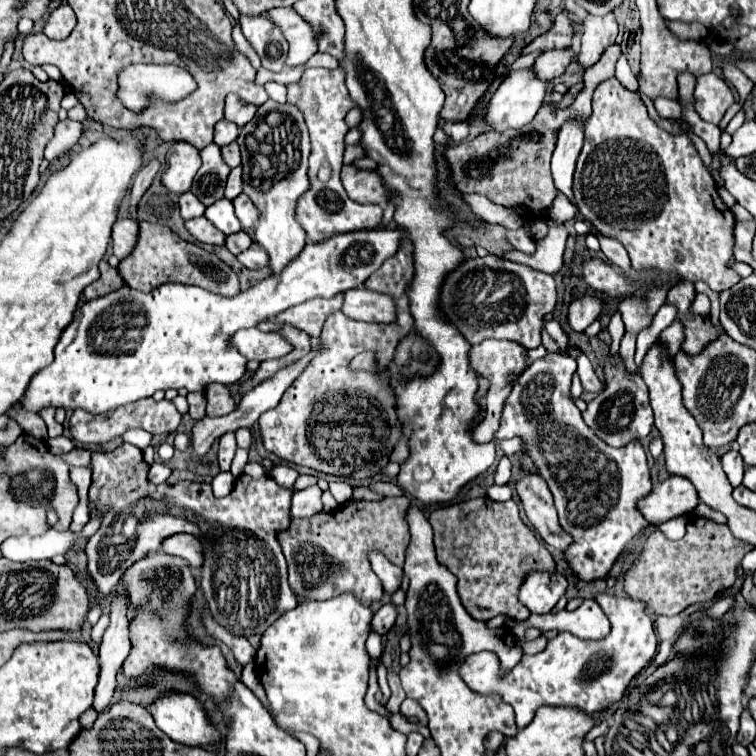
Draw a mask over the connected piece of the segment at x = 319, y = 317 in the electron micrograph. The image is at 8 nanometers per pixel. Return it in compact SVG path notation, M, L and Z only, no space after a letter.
M338 293L332 299L310 299L306 303L294 305L282 313L278 313L274 319L266 319L258 323L260 331L280 331L284 325L292 325L304 333L308 333L312 339L318 339L322 333L322 325L328 319L328 315L342 309L344 293Z

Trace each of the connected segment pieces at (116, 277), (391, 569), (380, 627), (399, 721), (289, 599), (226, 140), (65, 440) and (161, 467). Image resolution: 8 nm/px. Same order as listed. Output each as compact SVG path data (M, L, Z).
M104 259L104 261L100 263L100 279L98 279L98 283L92 283L92 285L84 291L84 297L90 301L90 299L102 297L102 295L106 295L106 293L110 293L110 291L116 291L116 289L122 287L122 285L124 285L124 281L122 281L120 273L118 273L114 267L110 267L108 261Z
M370 551L368 553L372 571L378 575L378 579L384 585L386 593L394 593L400 587L400 579L402 579L402 569L396 567L394 563L390 563L380 551Z
M392 603L388 605L382 605L376 613L374 613L374 619L372 619L372 629L376 629L380 635L384 635L386 631L390 631L390 627L396 623L396 617L398 617L398 611Z
M390 715L392 719L390 719L390 723L392 723L392 727L394 729L400 729L400 733L410 733L410 731L418 731L418 733L422 733L424 737L430 733L428 731L428 727L422 727L422 725L410 725L408 721L406 721L406 717L404 715Z
M120 445L112 453L94 451L92 453L92 485L90 499L98 503L98 509L104 505L112 505L112 511L104 517L100 529L90 537L86 545L88 555L88 573L92 575L98 591L102 595L110 595L126 569L144 559L150 551L158 551L162 547L162 539L168 539L176 533L190 533L204 543L204 551L208 555L208 567L202 567L202 591L208 601L208 609L212 617L226 627L232 635L250 637L256 633L264 633L282 613L294 609L296 595L288 587L288 569L282 549L276 541L276 531L286 529L290 523L290 501L294 489L280 487L274 483L270 475L260 479L252 479L250 475L240 475L236 479L236 487L224 499L214 497L212 487L208 483L188 483L180 481L176 485L162 483L154 485L146 479L146 462L142 451L134 445Z
M222 119L222 121L218 121L218 123L216 123L216 131L214 131L214 143L218 143L220 147L230 145L232 141L236 141L238 133L240 133L240 127L238 127L236 123Z
M64 435L56 438L49 438L47 440L47 445L48 449L50 448L50 451L54 454L64 454L76 448L73 440Z
M154 463L150 467L150 473L148 473L148 479L168 479L172 473L172 469L168 467L168 463Z

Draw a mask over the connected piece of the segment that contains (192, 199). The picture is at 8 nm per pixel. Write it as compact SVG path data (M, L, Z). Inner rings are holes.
M184 193L180 195L180 213L184 219L192 219L192 217L200 217L204 215L206 207L200 203L200 199L192 193Z

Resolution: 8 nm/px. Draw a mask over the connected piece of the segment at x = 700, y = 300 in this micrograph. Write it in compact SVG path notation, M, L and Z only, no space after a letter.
M697 293L692 303L692 307L690 307L690 311L692 313L705 316L705 315L709 315L710 308L711 308L711 304L709 298L705 294Z

